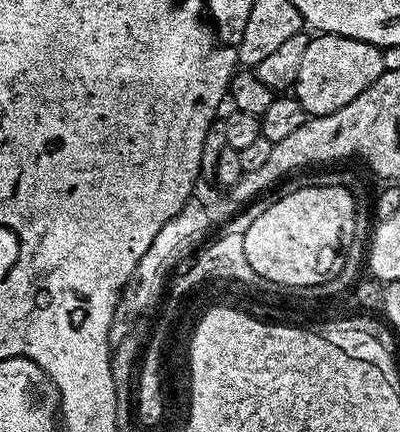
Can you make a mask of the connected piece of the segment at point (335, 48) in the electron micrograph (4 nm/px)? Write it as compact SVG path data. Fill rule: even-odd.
M332 33L315 35L305 47L305 59L301 59L301 71L295 80L293 93L311 117L330 115L345 107L345 103L353 103L353 99L357 99L357 95L368 89L384 71L380 46Z

